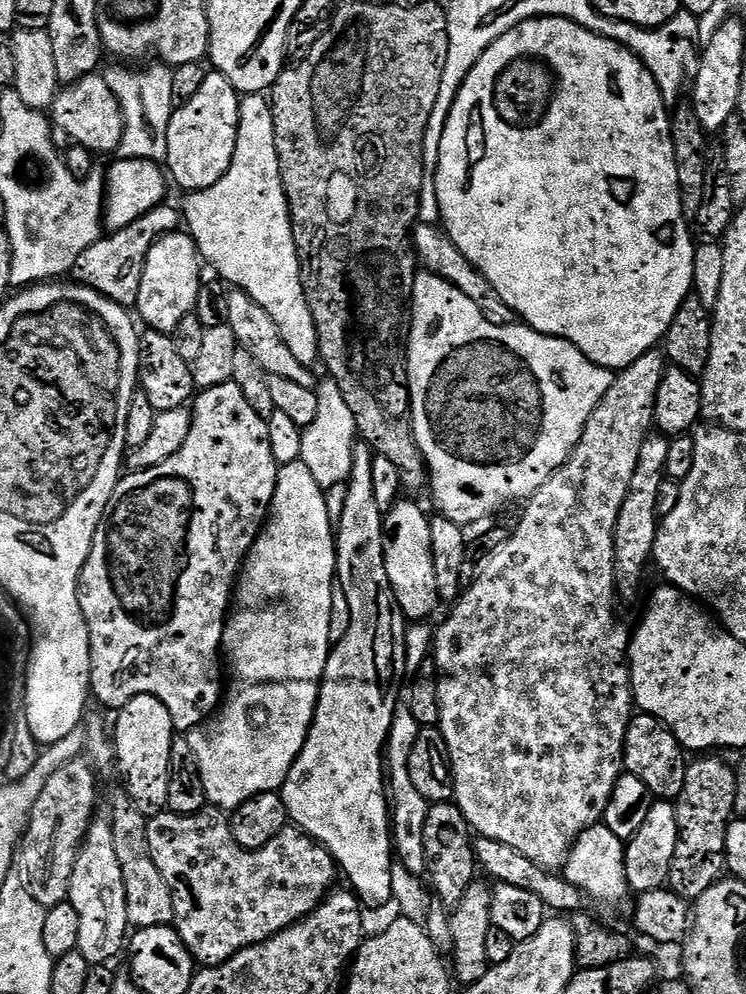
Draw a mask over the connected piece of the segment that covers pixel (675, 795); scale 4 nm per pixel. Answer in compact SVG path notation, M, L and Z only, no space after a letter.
M647 714L633 715L626 730L624 766L627 775L646 782L649 792L652 793L657 801L675 802L679 800L682 794L682 786L686 786L686 774L688 773L689 766L689 761L687 759L684 760L684 756L686 757L685 749L680 747L680 743L676 741L676 735L663 722Z

